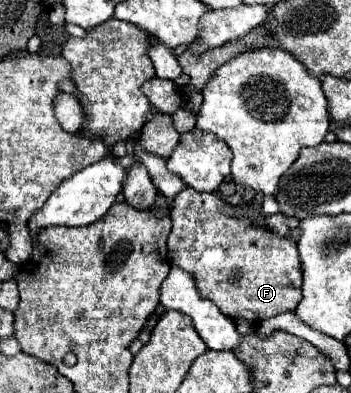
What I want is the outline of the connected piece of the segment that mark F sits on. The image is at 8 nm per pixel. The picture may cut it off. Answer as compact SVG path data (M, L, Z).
M184 188L178 192L170 204L172 212L172 232L168 236L168 258L170 264L180 266L196 278L196 286L204 298L212 300L222 314L228 318L246 318L248 322L262 322L282 312L290 312L300 304L302 298L302 266L298 256L298 246L288 236L274 236L262 228L230 216L228 204L218 194L194 192L194 188Z

